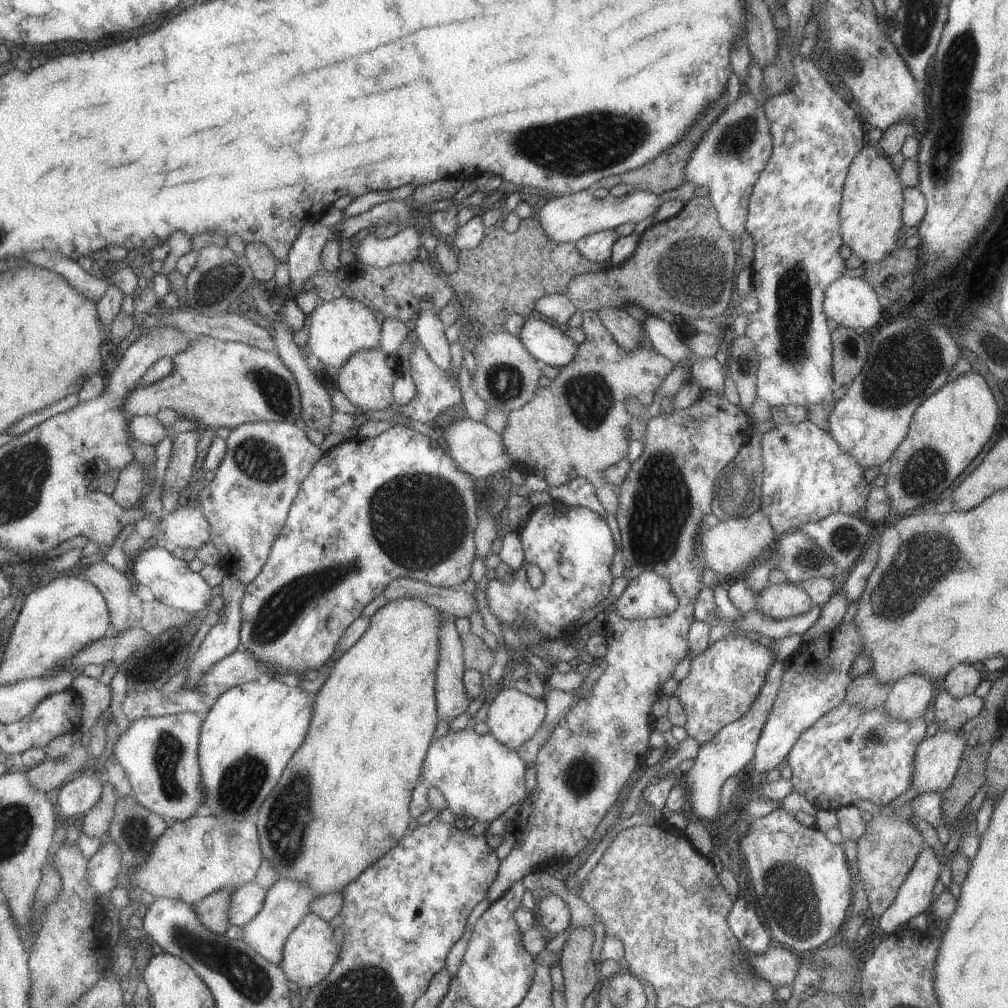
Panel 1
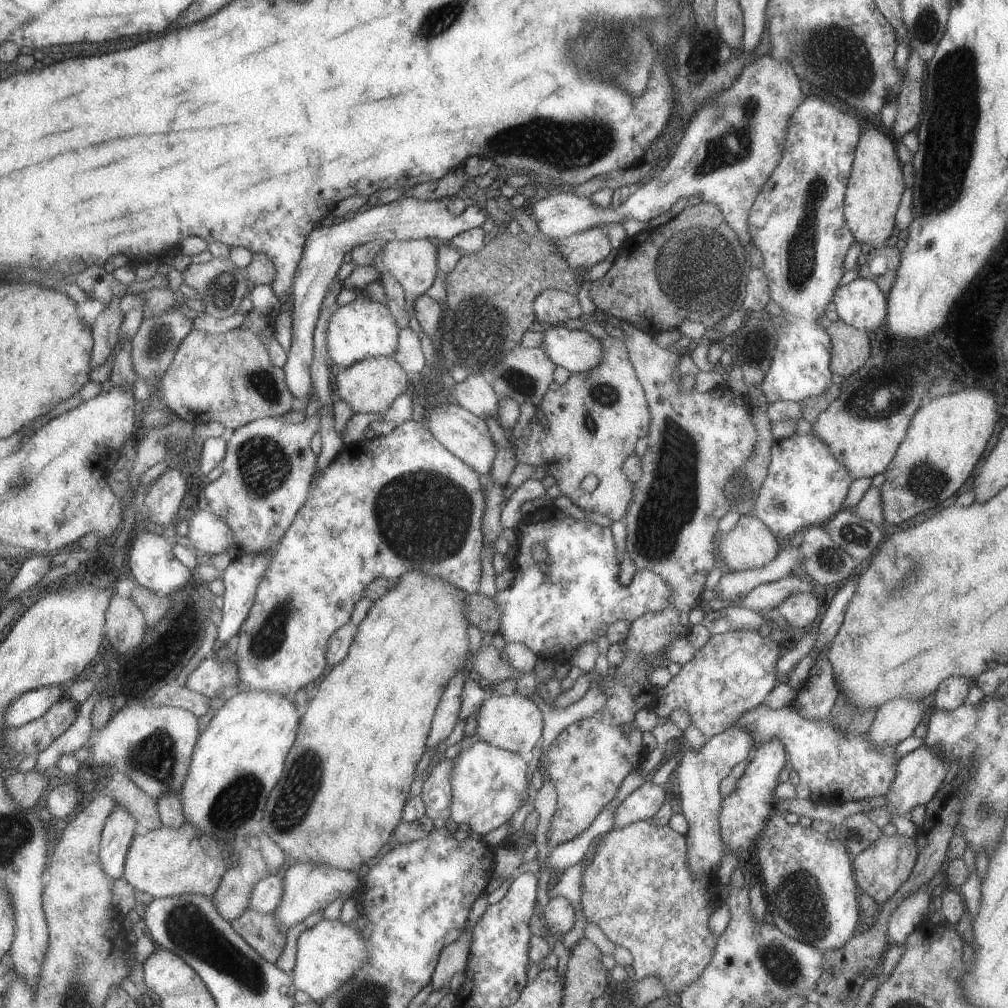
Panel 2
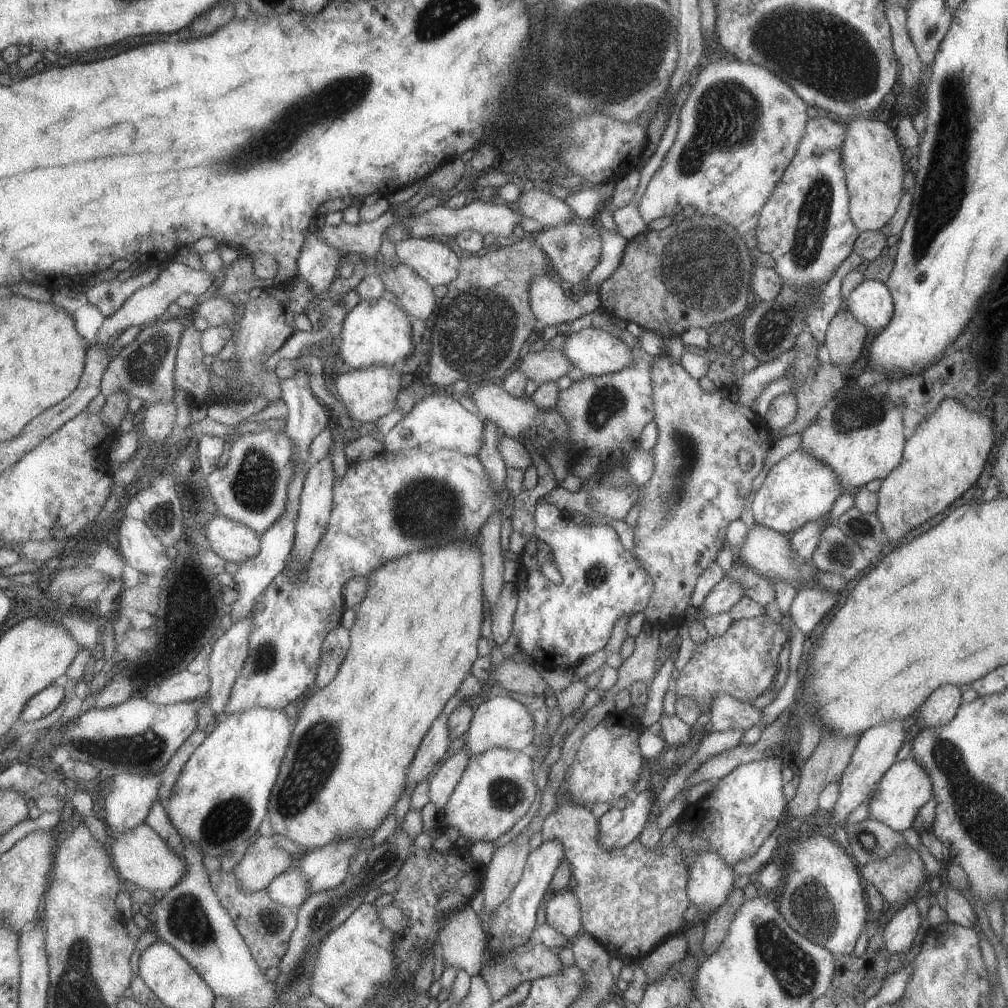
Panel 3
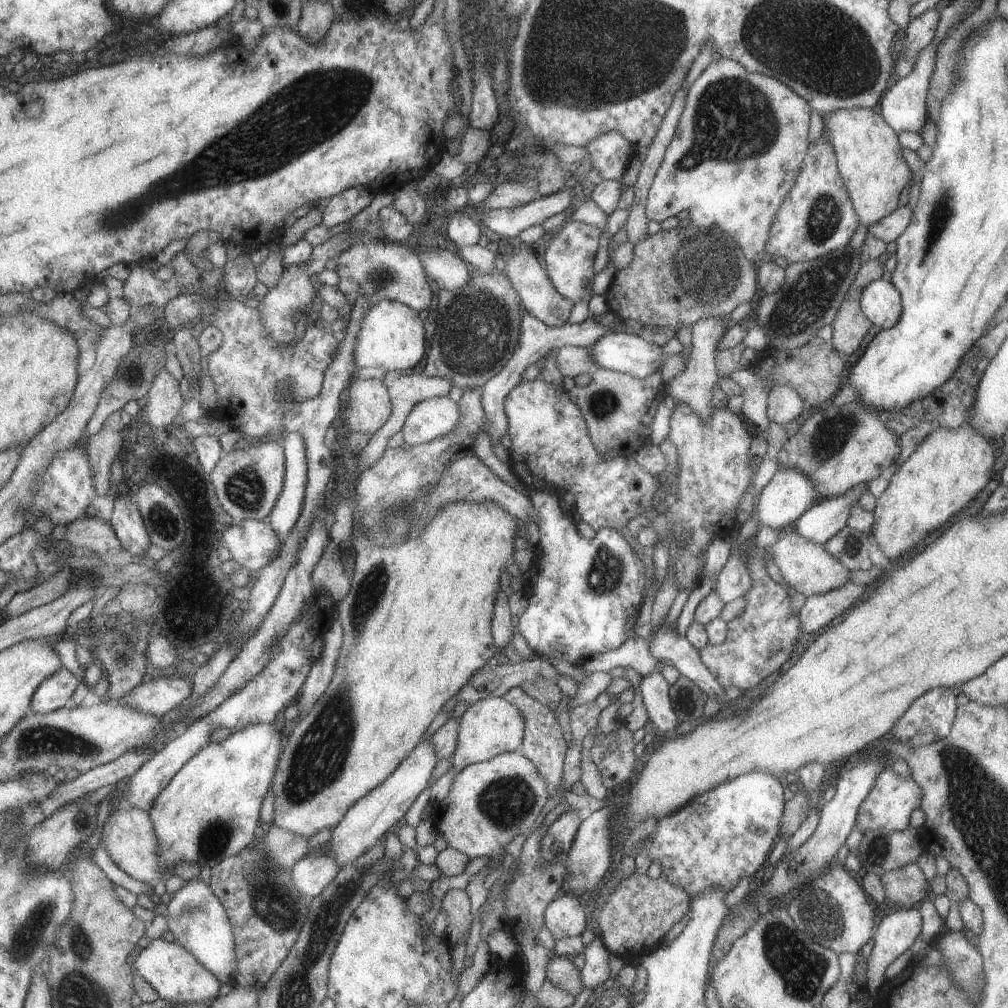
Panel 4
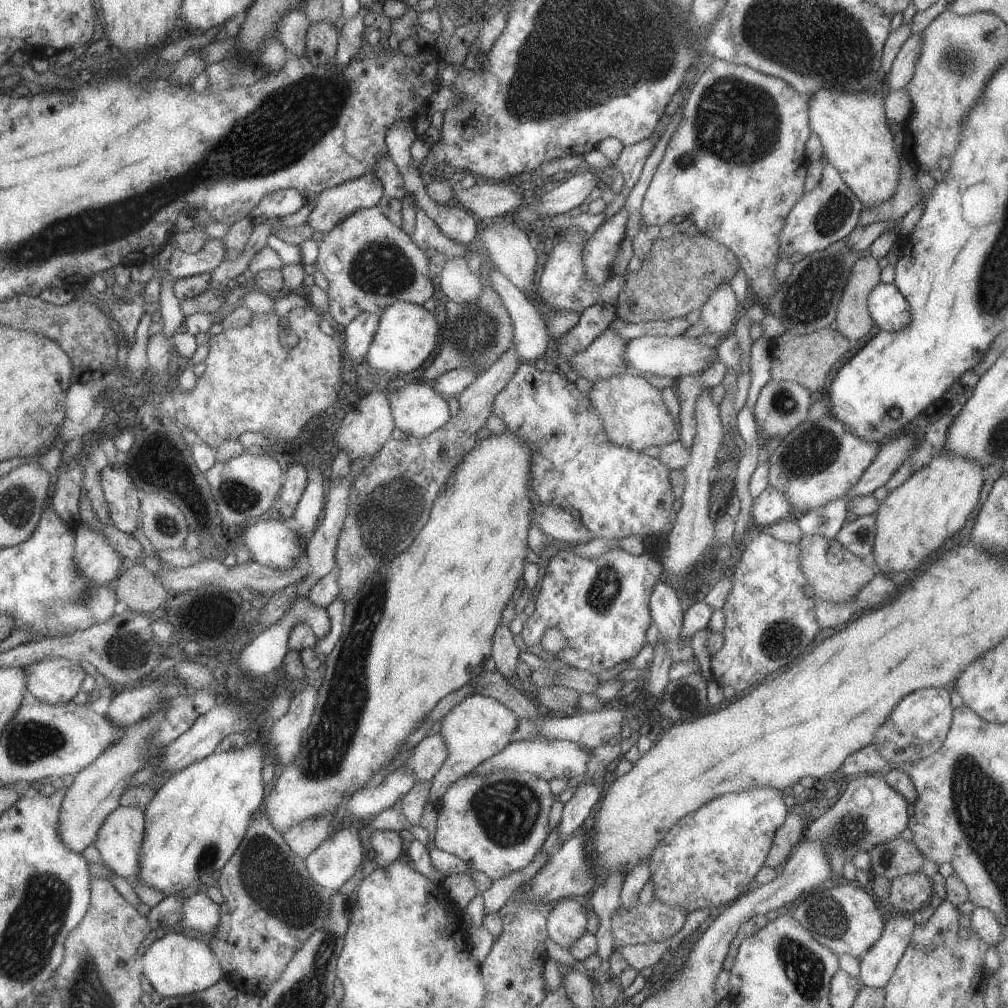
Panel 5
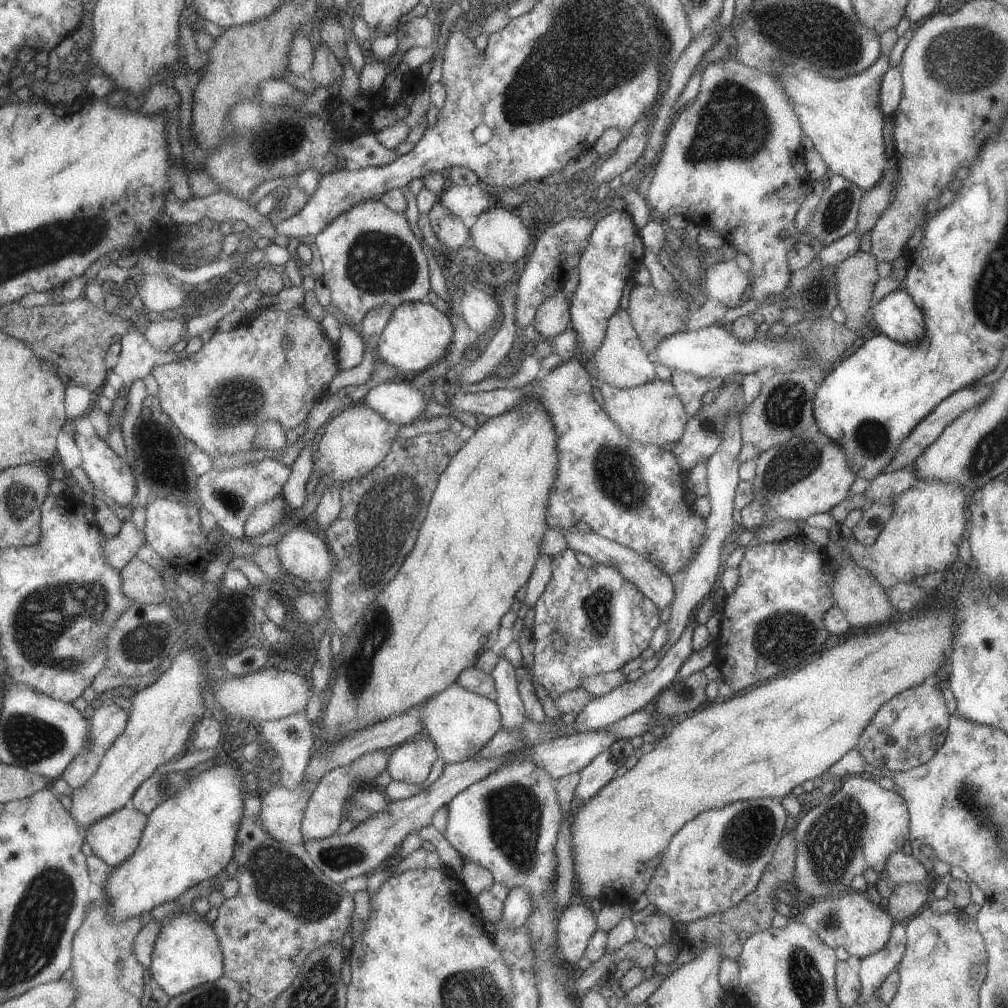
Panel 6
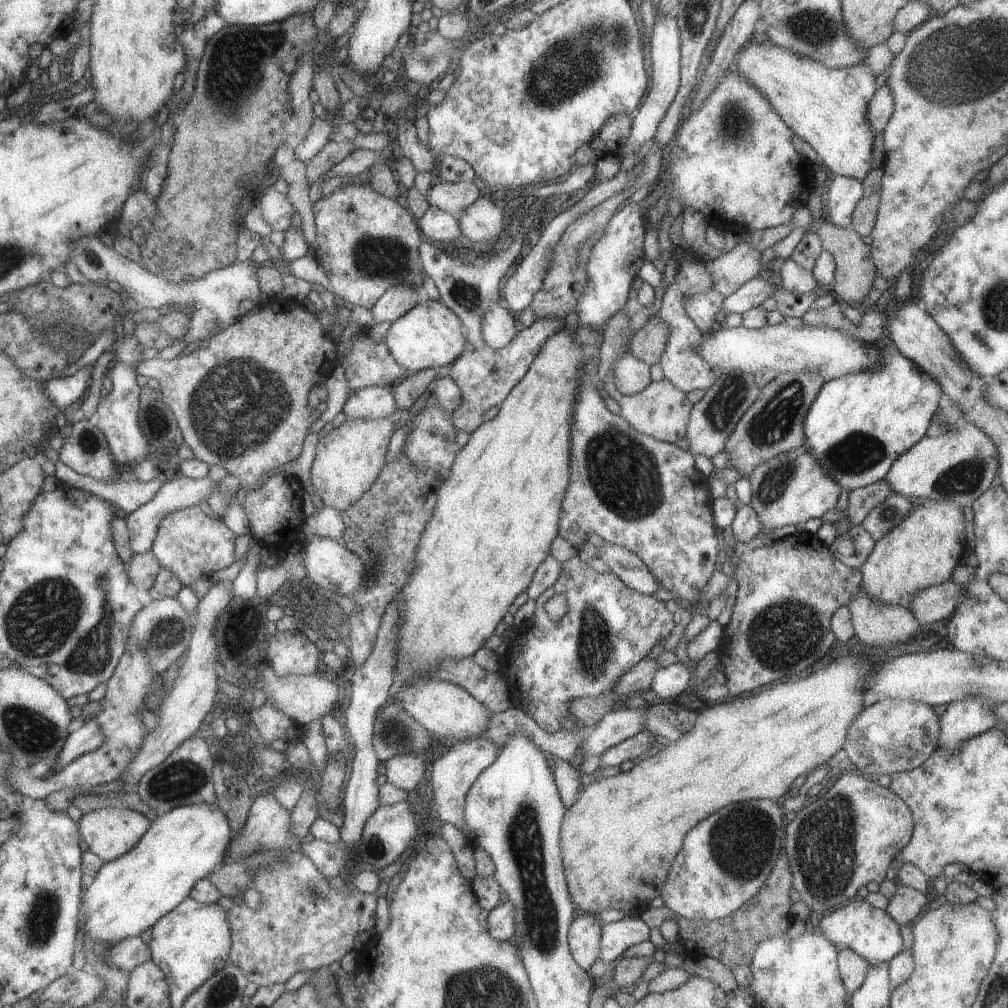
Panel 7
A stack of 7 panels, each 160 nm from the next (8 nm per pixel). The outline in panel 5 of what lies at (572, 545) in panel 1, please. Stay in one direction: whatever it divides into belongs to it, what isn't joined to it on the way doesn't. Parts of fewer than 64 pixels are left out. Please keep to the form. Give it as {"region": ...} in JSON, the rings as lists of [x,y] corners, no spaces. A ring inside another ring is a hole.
{"region":[[[613,548],[599,557],[588,559],[568,550],[551,555],[543,579],[539,582],[539,593],[533,613],[529,617],[523,617],[520,635],[526,650],[541,658],[544,663],[551,659],[551,654],[541,648],[540,640],[546,628],[555,627],[567,639],[567,646],[554,656],[566,664],[565,670],[577,669],[598,675],[620,662],[630,661],[646,644],[646,630],[652,624],[648,607],[649,597],[655,583],[661,580],[663,569],[660,561],[645,551],[636,556]]]}

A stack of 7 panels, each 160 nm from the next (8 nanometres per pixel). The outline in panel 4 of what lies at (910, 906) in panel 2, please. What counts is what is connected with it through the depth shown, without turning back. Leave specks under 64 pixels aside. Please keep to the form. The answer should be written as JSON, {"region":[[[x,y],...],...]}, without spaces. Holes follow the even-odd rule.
{"region":[[[915,908],[891,912],[879,922],[873,936],[873,949],[865,961],[865,984],[872,1000],[880,999],[881,987],[888,983],[883,978],[885,969],[914,943],[921,924],[921,916]]]}

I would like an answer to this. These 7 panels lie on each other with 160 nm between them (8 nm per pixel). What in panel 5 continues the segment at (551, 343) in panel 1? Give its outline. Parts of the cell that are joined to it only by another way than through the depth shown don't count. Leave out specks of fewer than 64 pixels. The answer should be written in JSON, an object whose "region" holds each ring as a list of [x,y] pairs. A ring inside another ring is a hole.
{"region":[[[643,335],[628,340],[622,357],[631,372],[637,374],[637,376],[645,376],[645,374],[650,376],[659,375],[676,381],[678,377],[696,375],[705,369],[709,369],[711,365],[718,364],[718,354],[714,348],[701,343],[697,337]]]}

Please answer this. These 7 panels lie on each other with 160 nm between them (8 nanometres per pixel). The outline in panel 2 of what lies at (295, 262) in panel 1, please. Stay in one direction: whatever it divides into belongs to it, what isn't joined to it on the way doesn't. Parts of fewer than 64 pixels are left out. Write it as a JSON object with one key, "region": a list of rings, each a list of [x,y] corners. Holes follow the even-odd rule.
{"region":[[[405,197],[378,207],[371,207],[365,212],[356,211],[350,220],[331,225],[329,228],[321,224],[314,226],[305,239],[289,298],[293,305],[292,339],[282,369],[284,370],[284,381],[294,398],[303,403],[309,402],[308,395],[311,391],[309,364],[313,360],[313,328],[321,309],[321,300],[329,291],[327,286],[335,278],[346,252],[351,252],[355,246],[365,244],[375,238],[385,243],[415,239],[430,239],[436,243],[448,243],[457,234],[480,227],[485,219],[485,210],[477,206],[465,207],[461,214],[453,216],[440,200],[422,201],[413,197]]]}

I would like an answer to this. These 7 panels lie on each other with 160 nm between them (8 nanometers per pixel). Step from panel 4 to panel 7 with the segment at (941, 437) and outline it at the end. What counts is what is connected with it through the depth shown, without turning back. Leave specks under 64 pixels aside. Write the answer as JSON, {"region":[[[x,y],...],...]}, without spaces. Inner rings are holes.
{"region":[[[923,500],[921,505],[913,506],[910,513],[901,522],[898,522],[897,526],[894,526],[878,541],[874,542],[869,556],[860,566],[862,589],[871,599],[909,609],[911,599],[920,590],[950,580],[953,568],[960,563],[964,551],[967,550],[965,537],[963,536],[963,522],[965,520],[961,508],[949,501]]]}

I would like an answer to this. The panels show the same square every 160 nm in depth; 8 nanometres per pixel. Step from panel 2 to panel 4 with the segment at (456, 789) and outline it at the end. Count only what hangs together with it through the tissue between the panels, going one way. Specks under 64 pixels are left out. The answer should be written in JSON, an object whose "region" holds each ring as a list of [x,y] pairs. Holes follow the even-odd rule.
{"region":[[[511,751],[495,755],[485,762],[470,764],[454,774],[451,786],[445,798],[437,802],[436,813],[432,817],[438,836],[441,836],[447,847],[462,852],[469,860],[477,856],[490,855],[497,858],[506,858],[505,846],[520,834],[529,834],[535,818],[545,802],[548,792],[545,781],[537,772],[535,765],[519,751]]]}

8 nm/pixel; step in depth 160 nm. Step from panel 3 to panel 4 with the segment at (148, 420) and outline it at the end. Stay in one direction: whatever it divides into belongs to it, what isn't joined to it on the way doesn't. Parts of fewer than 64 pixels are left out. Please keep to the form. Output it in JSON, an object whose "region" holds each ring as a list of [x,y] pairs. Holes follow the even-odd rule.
{"region":[[[165,367],[158,370],[153,381],[147,405],[144,409],[154,427],[166,427],[181,415],[185,400],[179,388],[179,381]]]}

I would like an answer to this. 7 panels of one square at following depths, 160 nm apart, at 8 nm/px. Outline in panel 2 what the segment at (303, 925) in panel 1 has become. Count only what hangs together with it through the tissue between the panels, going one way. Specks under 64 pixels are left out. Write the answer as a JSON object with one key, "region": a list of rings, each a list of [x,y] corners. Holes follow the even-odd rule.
{"region":[[[321,918],[297,937],[296,957],[290,973],[293,986],[318,1003],[341,983],[346,983],[368,962],[369,956],[365,939],[361,936],[360,930],[355,928],[352,920],[349,923],[341,923],[339,919]]]}

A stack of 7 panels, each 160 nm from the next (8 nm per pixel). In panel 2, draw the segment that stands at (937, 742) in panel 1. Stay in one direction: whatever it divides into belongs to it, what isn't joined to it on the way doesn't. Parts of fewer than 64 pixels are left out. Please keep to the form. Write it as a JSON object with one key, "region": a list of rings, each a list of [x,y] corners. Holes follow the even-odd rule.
{"region":[[[921,745],[900,758],[896,763],[896,775],[883,796],[884,805],[875,807],[867,812],[871,822],[881,828],[890,822],[891,816],[909,814],[914,806],[926,805],[933,798],[933,794],[937,792],[937,788],[939,788],[939,784],[941,784],[947,772],[946,763],[936,756],[934,750]]]}

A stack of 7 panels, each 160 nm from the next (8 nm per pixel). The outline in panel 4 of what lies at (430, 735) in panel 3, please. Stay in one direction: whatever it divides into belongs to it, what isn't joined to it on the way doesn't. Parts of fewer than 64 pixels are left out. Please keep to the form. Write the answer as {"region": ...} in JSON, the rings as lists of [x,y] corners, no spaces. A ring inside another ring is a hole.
{"region":[[[428,740],[419,742],[380,785],[374,786],[349,806],[324,845],[340,868],[377,844],[381,835],[402,819],[417,795],[429,784],[429,776],[437,760],[431,743]]]}

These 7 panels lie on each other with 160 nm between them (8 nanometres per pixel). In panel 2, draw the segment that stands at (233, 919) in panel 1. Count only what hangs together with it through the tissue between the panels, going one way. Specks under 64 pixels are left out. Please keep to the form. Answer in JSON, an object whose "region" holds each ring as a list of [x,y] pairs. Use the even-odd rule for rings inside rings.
{"region":[[[282,870],[269,874],[253,885],[248,908],[258,913],[273,913],[282,897]]]}

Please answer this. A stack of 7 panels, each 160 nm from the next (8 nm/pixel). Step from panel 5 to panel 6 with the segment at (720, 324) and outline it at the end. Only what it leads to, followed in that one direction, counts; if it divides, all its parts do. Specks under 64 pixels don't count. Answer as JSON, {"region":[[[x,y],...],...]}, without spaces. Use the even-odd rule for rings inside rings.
{"region":[[[734,259],[708,264],[700,290],[705,297],[714,298],[728,308],[733,308],[750,284],[749,272],[737,267]]]}

